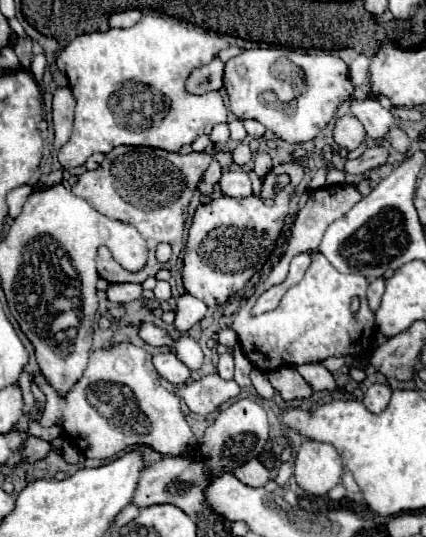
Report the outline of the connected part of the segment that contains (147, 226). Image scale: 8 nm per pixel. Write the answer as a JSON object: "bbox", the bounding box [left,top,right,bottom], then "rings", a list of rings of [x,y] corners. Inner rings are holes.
{"bbox":[73,146,233,284],"rings":[[[117,146],[105,156],[99,168],[83,172],[79,176],[79,182],[73,186],[73,194],[87,200],[103,216],[135,226],[139,234],[145,238],[147,250],[149,250],[147,264],[137,272],[129,272],[115,262],[115,258],[111,256],[107,248],[99,248],[97,250],[97,272],[101,278],[105,278],[111,284],[117,284],[117,282],[141,284],[145,278],[155,276],[159,270],[163,268],[171,270],[175,266],[177,256],[181,252],[181,244],[183,244],[183,228],[185,228],[191,196],[211,160],[217,160],[221,168],[233,166],[233,156],[229,150],[179,154],[179,152],[167,152],[161,148]],[[161,242],[169,242],[173,248],[173,256],[165,264],[155,258],[155,248]]]}

